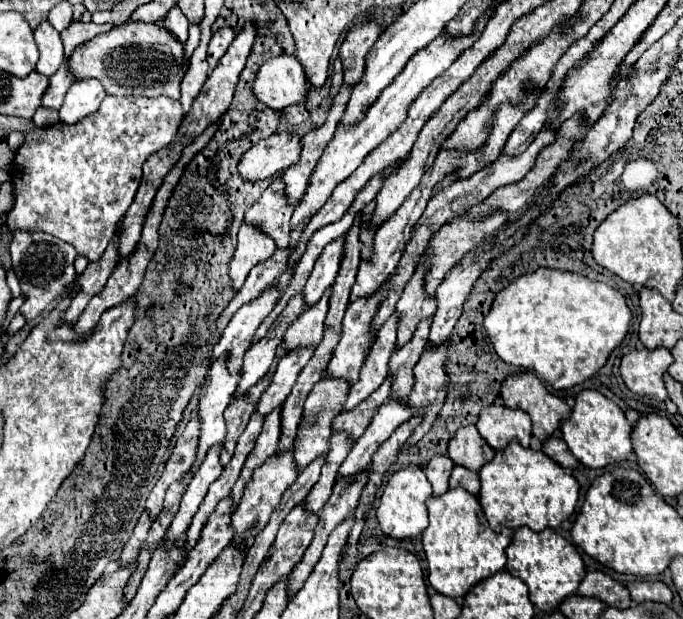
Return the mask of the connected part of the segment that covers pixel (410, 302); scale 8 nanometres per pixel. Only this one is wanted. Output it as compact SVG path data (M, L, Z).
M421 264L415 270L413 278L405 286L405 290L395 306L395 314L399 316L395 350L399 350L403 344L407 344L407 340L411 340L417 324L421 320L425 320L427 316L433 316L433 312L435 312L433 298L425 298L425 292L423 292L423 272L425 270L427 270L427 264Z

